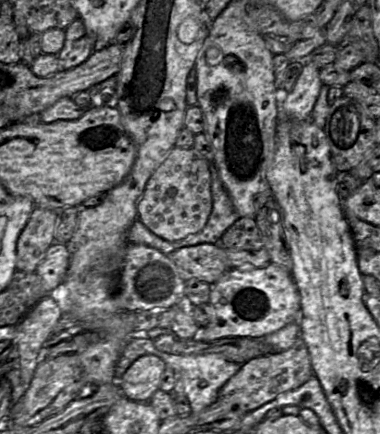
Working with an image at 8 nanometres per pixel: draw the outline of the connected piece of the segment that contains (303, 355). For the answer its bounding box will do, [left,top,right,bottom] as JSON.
[218,336,313,413]

